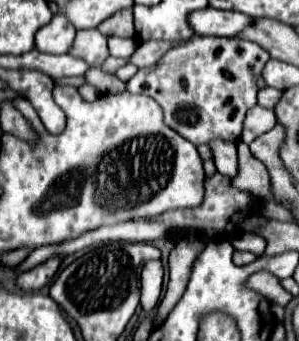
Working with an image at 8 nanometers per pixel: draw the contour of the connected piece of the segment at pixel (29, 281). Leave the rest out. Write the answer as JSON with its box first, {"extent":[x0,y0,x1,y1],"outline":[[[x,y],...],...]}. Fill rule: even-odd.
{"extent":[17,257,61,291],"outline":[[[51,257],[51,259],[47,259],[45,263],[29,269],[29,271],[23,271],[23,273],[17,277],[17,285],[23,287],[25,291],[41,289],[43,285],[47,285],[47,283],[53,279],[53,275],[55,275],[55,271],[59,269],[59,265],[61,265],[61,259],[59,259],[59,257]]]}

